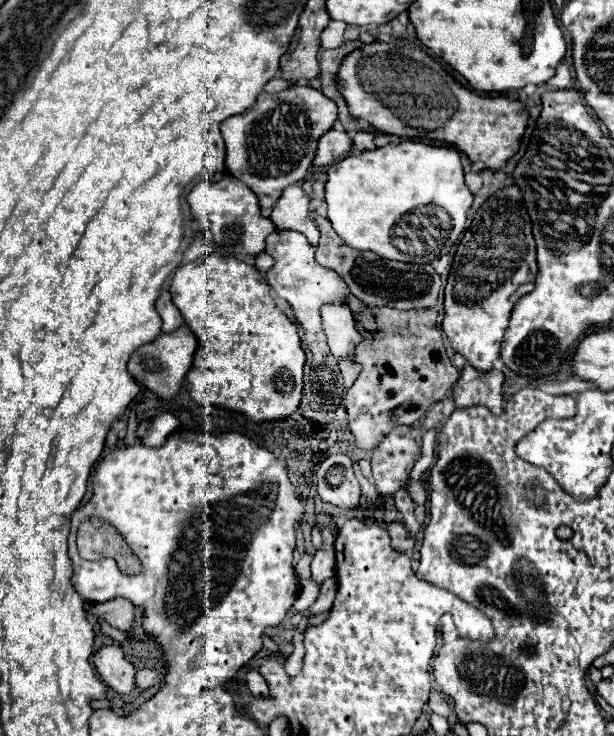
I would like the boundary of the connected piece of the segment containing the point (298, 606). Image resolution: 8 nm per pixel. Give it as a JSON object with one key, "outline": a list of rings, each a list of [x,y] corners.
{"outline":[[[313,578],[303,580],[303,582],[301,582],[301,588],[299,588],[299,594],[297,594],[297,598],[295,598],[293,608],[295,608],[297,612],[309,610],[311,604],[317,600],[319,590],[321,590],[321,582],[315,582]]]}

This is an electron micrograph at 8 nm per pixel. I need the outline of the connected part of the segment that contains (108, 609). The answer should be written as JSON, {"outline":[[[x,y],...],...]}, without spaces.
{"outline":[[[113,598],[109,602],[101,602],[101,604],[87,604],[87,612],[91,612],[93,616],[101,616],[105,618],[113,628],[121,630],[121,632],[129,632],[133,628],[133,604],[125,598]]]}

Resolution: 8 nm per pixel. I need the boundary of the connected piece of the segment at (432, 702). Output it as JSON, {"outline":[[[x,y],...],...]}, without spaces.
{"outline":[[[431,690],[431,696],[429,696],[429,708],[433,714],[439,714],[439,716],[445,716],[449,718],[453,714],[449,702],[447,702],[447,696],[439,690]]]}

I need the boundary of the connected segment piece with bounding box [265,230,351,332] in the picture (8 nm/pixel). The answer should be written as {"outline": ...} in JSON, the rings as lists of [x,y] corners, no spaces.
{"outline":[[[275,230],[271,236],[267,236],[265,252],[273,256],[275,264],[271,270],[267,270],[265,280],[273,288],[277,296],[287,300],[293,308],[293,314],[297,322],[307,332],[323,332],[319,308],[323,304],[347,304],[347,296],[351,294],[345,280],[327,268],[323,268],[315,260],[315,246],[307,242],[307,238],[295,230]]]}

